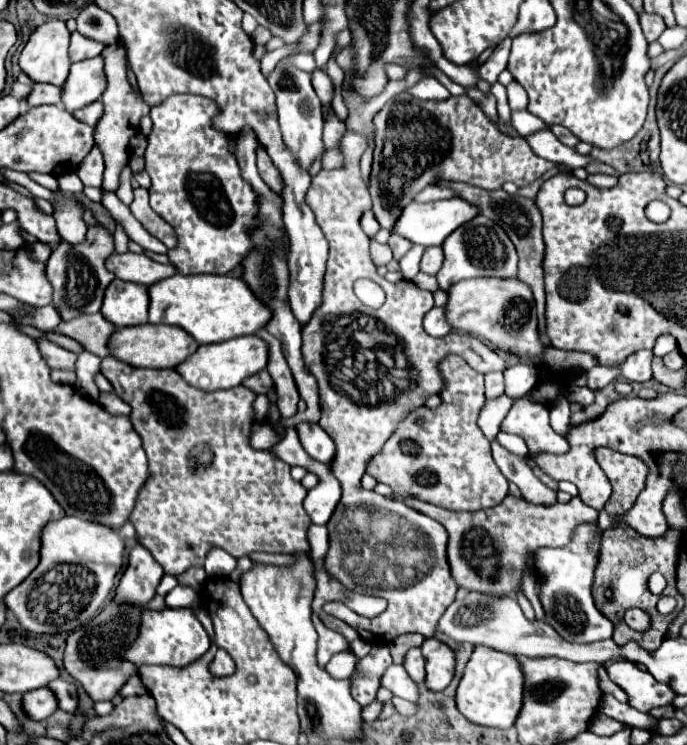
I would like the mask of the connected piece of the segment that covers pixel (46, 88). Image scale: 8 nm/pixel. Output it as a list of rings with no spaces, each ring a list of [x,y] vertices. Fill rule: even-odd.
[[[36,83],[36,87],[32,89],[30,97],[28,97],[28,105],[30,107],[38,107],[38,105],[58,105],[60,103],[60,87],[56,85],[48,85],[48,83]]]

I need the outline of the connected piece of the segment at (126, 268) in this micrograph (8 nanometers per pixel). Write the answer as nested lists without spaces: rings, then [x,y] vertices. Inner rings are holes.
[[[112,253],[106,261],[108,271],[112,271],[118,279],[124,281],[132,281],[132,283],[140,283],[140,285],[154,285],[156,281],[168,279],[176,273],[176,269],[172,265],[160,265],[152,259],[148,259],[142,253]]]

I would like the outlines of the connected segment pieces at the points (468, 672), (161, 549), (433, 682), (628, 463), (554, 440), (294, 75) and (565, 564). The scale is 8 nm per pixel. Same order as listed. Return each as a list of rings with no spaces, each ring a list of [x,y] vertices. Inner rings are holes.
[[[476,645],[456,693],[456,705],[460,713],[464,713],[468,721],[476,721],[478,725],[510,729],[522,709],[522,697],[524,673],[520,669],[520,661],[514,655]]]
[[[102,359],[102,375],[112,383],[114,393],[120,399],[130,401],[130,405],[132,405],[130,421],[132,421],[134,429],[138,431],[138,435],[142,439],[142,445],[144,445],[144,451],[148,455],[148,479],[146,479],[146,483],[142,485],[142,489],[138,493],[136,505],[134,505],[134,509],[130,513],[130,523],[134,525],[134,529],[138,533],[138,537],[136,537],[138,543],[144,545],[152,553],[152,557],[156,557],[156,561],[162,565],[162,569],[168,575],[180,575],[182,569],[188,569],[192,565],[202,565],[206,553],[212,547],[220,547],[220,549],[228,551],[236,559],[240,559],[244,555],[250,555],[254,551],[264,551],[264,553],[308,553],[310,551],[308,527],[312,525],[312,521],[310,521],[310,517],[306,515],[306,511],[302,507],[302,501],[304,501],[308,491],[298,481],[294,481],[290,477],[290,465],[276,459],[270,451],[252,449],[250,443],[248,443],[250,427],[252,427],[252,421],[254,421],[252,403],[254,403],[254,397],[256,397],[250,389],[244,389],[244,385],[238,385],[236,389],[224,389],[224,391],[206,393],[206,391],[198,391],[198,389],[190,387],[188,383],[184,383],[184,379],[180,377],[180,373],[176,369],[142,369],[142,367],[132,367],[128,363],[124,363],[124,361],[118,361],[118,359]]]
[[[430,637],[422,643],[422,653],[426,659],[426,687],[432,691],[442,691],[450,685],[456,669],[456,653],[442,641]]]
[[[596,449],[596,459],[604,473],[610,477],[614,489],[604,509],[612,519],[618,521],[632,507],[632,501],[638,497],[638,493],[644,489],[648,467],[644,465],[644,461],[632,455],[622,455],[610,449]]]
[[[528,399],[514,401],[506,419],[502,421],[502,431],[520,435],[528,443],[530,455],[564,455],[570,451],[568,439],[554,433],[548,423],[548,413],[550,409],[544,403],[534,403]]]
[[[284,59],[278,61],[276,69],[270,73],[268,83],[272,85],[274,93],[276,93],[276,105],[278,105],[278,121],[280,121],[280,129],[284,135],[284,143],[288,145],[288,149],[292,149],[292,153],[298,157],[300,165],[308,171],[312,157],[316,157],[316,153],[322,153],[324,143],[322,143],[322,111],[320,111],[320,99],[316,97],[312,83],[310,83],[310,73],[300,71],[298,67],[286,63]]]
[[[592,521],[592,523],[578,525],[568,545],[560,549],[542,547],[536,551],[536,557],[534,557],[536,575],[544,577],[542,583],[538,585],[538,597],[544,607],[546,621],[566,641],[594,643],[594,641],[612,637],[614,625],[596,609],[594,597],[592,597],[594,569],[600,557],[600,539],[602,539],[602,529],[598,527],[598,521]]]

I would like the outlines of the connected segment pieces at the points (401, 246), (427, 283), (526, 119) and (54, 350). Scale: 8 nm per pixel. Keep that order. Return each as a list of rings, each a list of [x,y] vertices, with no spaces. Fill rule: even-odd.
[[[390,235],[388,245],[390,245],[392,253],[394,253],[394,259],[398,261],[398,259],[402,259],[408,253],[408,249],[412,247],[412,241],[408,241],[408,239],[400,237],[400,235]]]
[[[418,273],[418,275],[414,277],[414,283],[416,283],[416,285],[420,285],[420,289],[432,291],[432,293],[438,289],[436,277],[432,277],[432,275],[426,275],[426,273]]]
[[[512,111],[510,115],[512,125],[518,129],[518,133],[524,137],[536,129],[548,129],[548,125],[544,121],[540,121],[540,117],[534,117],[528,111]]]
[[[40,337],[40,345],[38,347],[40,347],[40,353],[46,359],[50,369],[68,369],[68,371],[74,371],[74,363],[76,363],[76,357],[78,357],[76,353],[66,351],[60,345],[56,345],[56,343],[52,343],[52,341],[44,339],[44,337]]]

